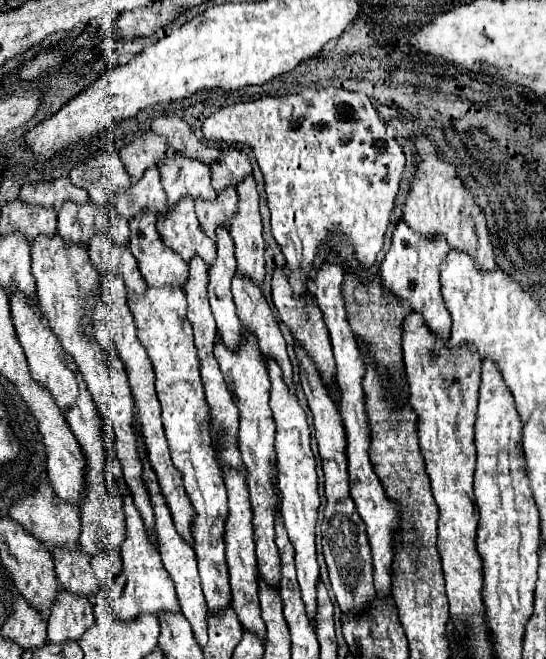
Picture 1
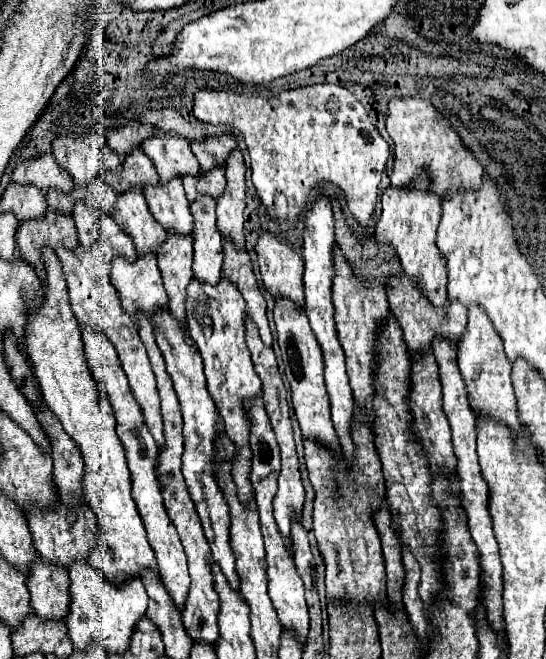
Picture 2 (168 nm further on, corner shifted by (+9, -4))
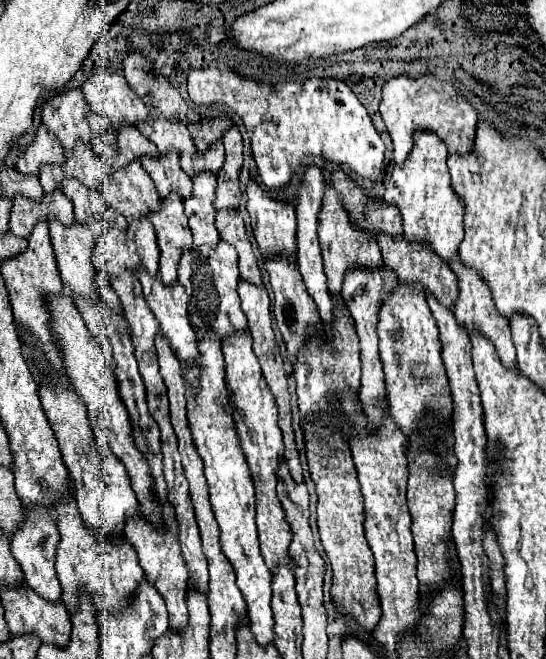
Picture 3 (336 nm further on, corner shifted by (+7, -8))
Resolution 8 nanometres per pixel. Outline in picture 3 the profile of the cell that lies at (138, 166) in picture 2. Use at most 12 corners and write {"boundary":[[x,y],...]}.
{"boundary":[[124,124],[112,166],[124,168],[144,156],[158,158],[156,146]]}

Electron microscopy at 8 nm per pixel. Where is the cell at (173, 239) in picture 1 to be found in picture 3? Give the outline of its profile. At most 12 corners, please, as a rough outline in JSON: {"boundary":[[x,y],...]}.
{"boundary":[[176,152],[158,160],[144,158],[160,200],[176,192],[190,196],[192,180],[180,168]]}

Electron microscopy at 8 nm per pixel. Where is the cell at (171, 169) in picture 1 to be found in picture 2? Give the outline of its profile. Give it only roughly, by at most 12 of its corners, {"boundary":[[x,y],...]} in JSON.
{"boundary":[[156,130],[142,142],[160,182],[196,176],[190,142],[176,132]]}

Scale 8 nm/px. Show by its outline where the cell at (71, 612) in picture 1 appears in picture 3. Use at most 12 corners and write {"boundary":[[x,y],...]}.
{"boundary":[[28,512],[12,556],[28,588],[52,604],[62,592],[54,568],[56,522]]}

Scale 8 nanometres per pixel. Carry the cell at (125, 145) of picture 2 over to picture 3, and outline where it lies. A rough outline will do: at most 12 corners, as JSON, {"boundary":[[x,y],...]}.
{"boundary":[[120,66],[98,68],[82,92],[116,130],[148,118]]}

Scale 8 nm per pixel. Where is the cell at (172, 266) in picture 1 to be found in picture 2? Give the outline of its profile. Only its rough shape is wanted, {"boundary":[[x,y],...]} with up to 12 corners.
{"boundary":[[142,188],[118,194],[112,218],[138,254],[156,252],[166,230]]}

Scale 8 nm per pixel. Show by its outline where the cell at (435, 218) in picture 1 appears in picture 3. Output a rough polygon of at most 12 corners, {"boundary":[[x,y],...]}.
{"boundary":[[432,76],[386,82],[380,116],[394,164],[416,130],[472,152],[476,110]]}

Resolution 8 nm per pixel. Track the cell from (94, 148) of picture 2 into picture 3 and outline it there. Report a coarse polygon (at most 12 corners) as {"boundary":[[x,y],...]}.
{"boundary":[[82,90],[50,98],[44,126],[72,156],[78,142],[116,142]]}

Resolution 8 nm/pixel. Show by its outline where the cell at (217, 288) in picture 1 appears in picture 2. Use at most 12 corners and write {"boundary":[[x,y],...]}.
{"boundary":[[216,200],[190,204],[198,280],[218,284],[222,234],[214,220]]}

